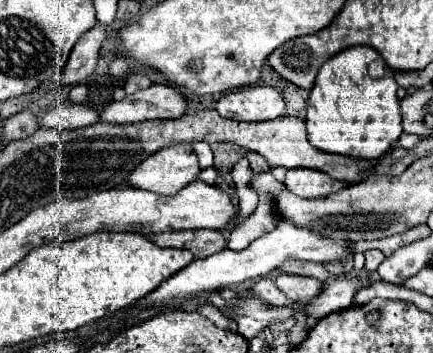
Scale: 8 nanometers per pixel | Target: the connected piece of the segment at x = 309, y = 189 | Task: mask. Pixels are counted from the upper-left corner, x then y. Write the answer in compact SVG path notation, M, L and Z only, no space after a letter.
M291 169L285 175L285 185L291 193L299 197L327 197L343 189L345 181L335 181L323 171L315 169Z

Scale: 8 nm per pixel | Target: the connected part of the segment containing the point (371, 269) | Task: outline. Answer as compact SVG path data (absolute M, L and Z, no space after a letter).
M373 249L373 251L365 251L365 271L367 271L369 275L375 273L383 259L385 259L385 255L383 255L381 251L377 251L377 249Z

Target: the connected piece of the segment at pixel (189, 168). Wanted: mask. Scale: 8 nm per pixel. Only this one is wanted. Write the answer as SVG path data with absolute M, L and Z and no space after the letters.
M189 143L171 145L147 157L137 169L131 171L129 181L137 189L153 191L159 195L175 195L199 175L197 155Z

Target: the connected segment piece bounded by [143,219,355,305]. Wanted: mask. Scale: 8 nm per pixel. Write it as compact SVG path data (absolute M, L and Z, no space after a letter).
M279 219L277 227L271 233L265 233L263 237L255 239L245 251L231 251L223 249L211 257L195 259L187 269L181 269L175 273L175 277L169 277L155 289L155 293L149 293L145 297L145 305L159 305L159 303L179 303L191 297L205 295L209 291L217 291L219 287L233 287L237 283L249 281L249 279L261 279L275 271L283 261L287 259L301 259L301 261L315 261L315 263L337 263L353 253L355 241L333 241L331 237L323 237L311 229L303 229L295 225L293 221Z

